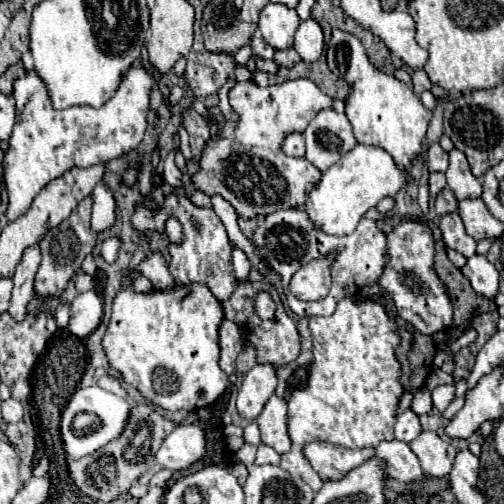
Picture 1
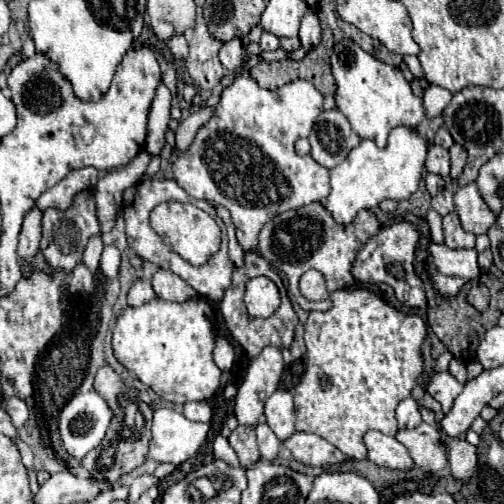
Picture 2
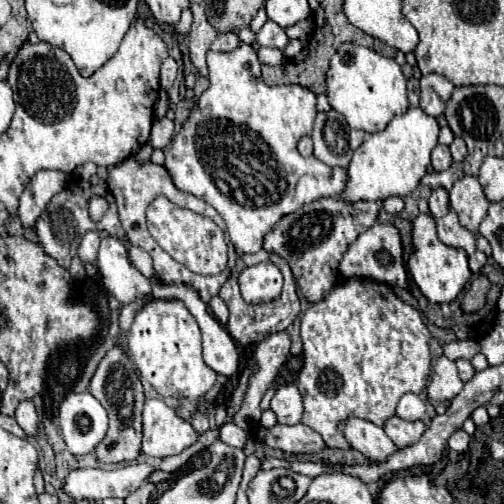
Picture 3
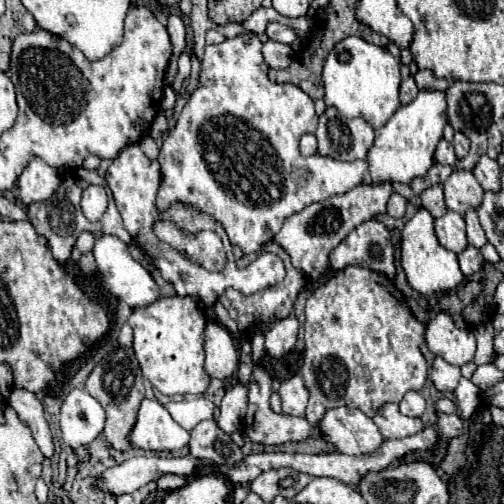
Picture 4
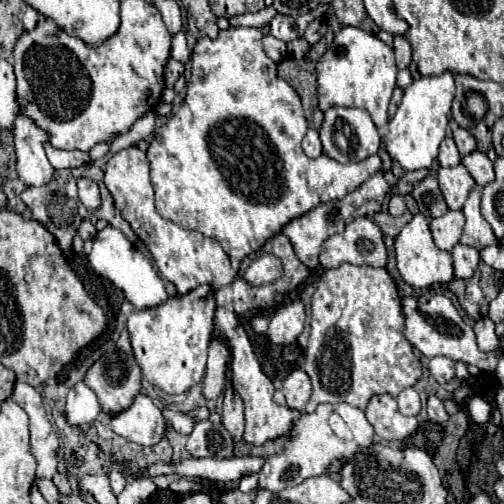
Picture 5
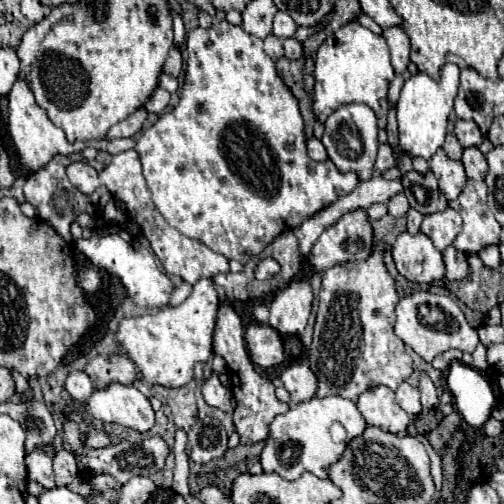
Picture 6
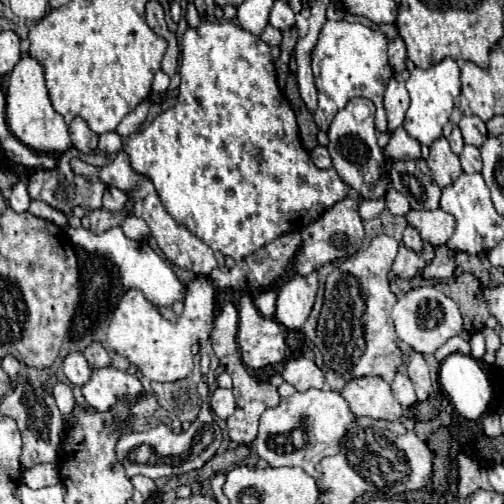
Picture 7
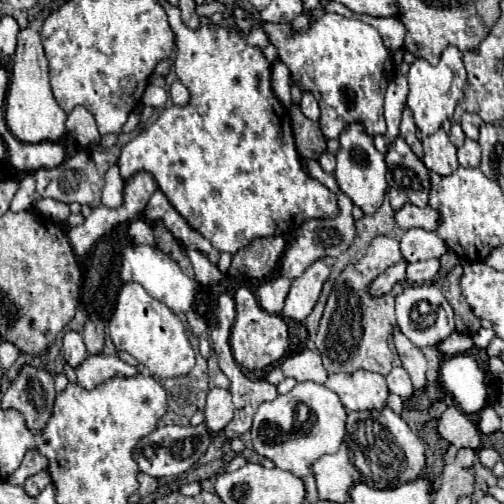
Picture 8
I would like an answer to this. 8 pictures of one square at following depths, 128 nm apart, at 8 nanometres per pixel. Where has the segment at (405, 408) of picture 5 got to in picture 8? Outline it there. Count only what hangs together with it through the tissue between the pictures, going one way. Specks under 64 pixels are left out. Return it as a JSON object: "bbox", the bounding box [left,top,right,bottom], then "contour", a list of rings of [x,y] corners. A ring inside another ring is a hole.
{"bbox":[386,366,414,398],"contour":[[[394,366],[390,370],[390,374],[386,376],[386,382],[388,382],[390,392],[398,394],[400,398],[410,398],[412,392],[414,392],[412,382],[410,382],[410,376],[408,376],[408,372],[402,366]]]}

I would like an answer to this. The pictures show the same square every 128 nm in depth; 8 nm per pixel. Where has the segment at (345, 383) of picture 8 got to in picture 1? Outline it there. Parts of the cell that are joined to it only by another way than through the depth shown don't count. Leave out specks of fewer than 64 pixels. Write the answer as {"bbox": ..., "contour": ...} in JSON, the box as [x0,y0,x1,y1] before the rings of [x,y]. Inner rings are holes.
{"bbox":[410,430,456,478],"contour":[[[422,430],[410,442],[410,448],[418,456],[426,476],[432,476],[432,478],[446,476],[456,456],[456,448],[450,442],[442,440],[434,430]]]}

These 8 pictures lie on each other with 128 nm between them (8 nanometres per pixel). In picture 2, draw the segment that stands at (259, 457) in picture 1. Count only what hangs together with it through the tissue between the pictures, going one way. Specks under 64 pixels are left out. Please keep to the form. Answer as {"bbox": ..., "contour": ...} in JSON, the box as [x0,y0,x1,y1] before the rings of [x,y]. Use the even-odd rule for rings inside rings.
{"bbox":[256,422,280,460],"contour":[[[266,422],[258,424],[256,436],[258,436],[258,448],[260,448],[262,458],[264,460],[274,460],[278,456],[278,450],[280,450],[280,440],[272,432],[272,428]]]}

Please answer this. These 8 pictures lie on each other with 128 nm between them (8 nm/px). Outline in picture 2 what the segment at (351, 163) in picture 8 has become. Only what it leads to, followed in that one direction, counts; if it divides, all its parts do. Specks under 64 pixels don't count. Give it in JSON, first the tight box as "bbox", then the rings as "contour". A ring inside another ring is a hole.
{"bbox":[308,110,362,170],"contour":[[[328,110],[318,116],[308,140],[312,146],[312,158],[332,170],[350,154],[354,146],[360,144],[362,138],[350,128],[344,114]]]}

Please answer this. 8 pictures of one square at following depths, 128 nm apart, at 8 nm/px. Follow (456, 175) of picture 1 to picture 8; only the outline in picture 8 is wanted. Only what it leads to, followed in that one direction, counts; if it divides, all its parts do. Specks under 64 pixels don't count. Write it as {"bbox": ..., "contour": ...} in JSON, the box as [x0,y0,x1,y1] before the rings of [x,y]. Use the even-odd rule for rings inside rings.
{"bbox":[462,112,482,140],"contour":[[[464,112],[464,114],[462,114],[462,130],[464,130],[464,134],[466,134],[468,138],[472,138],[472,140],[478,138],[478,128],[480,128],[480,124],[482,124],[480,116],[470,114],[470,112]]]}

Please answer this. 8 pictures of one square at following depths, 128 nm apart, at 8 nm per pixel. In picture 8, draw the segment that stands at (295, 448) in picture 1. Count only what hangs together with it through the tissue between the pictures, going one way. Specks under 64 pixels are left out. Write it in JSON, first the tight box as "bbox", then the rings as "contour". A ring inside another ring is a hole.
{"bbox":[316,236,402,376],"contour":[[[376,236],[366,252],[366,256],[350,266],[350,268],[344,268],[336,282],[334,282],[334,288],[330,292],[330,298],[326,302],[326,308],[324,308],[324,316],[320,320],[320,330],[318,330],[318,336],[316,336],[316,348],[320,350],[322,354],[322,362],[326,366],[328,372],[354,372],[358,368],[364,368],[364,370],[370,370],[370,372],[378,372],[382,376],[386,376],[392,368],[392,352],[388,348],[388,338],[392,334],[392,326],[394,326],[394,296],[380,296],[380,298],[374,298],[374,296],[368,296],[366,292],[366,286],[380,274],[384,272],[388,266],[392,264],[398,264],[402,262],[402,254],[398,250],[398,240],[396,238],[390,238],[390,236]]]}

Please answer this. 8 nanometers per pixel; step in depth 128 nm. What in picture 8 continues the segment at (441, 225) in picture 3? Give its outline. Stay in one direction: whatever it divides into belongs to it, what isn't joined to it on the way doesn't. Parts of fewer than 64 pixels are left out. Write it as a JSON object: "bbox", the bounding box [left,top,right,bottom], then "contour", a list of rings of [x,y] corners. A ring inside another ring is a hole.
{"bbox":[394,202,438,230],"contour":[[[406,202],[400,210],[396,210],[394,218],[396,218],[396,224],[402,230],[408,230],[408,228],[436,230],[436,224],[438,224],[438,212],[436,210],[432,210],[430,206],[418,208],[418,206],[410,204],[410,202]]]}

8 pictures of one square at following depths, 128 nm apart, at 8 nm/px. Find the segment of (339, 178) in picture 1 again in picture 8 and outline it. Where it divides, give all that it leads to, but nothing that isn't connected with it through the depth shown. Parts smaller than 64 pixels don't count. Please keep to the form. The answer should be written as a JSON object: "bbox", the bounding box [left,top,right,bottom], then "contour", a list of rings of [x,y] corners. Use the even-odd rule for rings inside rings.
{"bbox":[408,46,468,134],"contour":[[[456,46],[444,48],[440,62],[436,66],[432,66],[424,58],[416,58],[410,66],[410,72],[408,72],[408,86],[410,86],[408,106],[414,112],[416,126],[422,130],[422,134],[436,132],[442,126],[442,122],[454,114],[454,108],[464,98],[464,90],[468,86],[466,68],[462,62],[462,52]]]}

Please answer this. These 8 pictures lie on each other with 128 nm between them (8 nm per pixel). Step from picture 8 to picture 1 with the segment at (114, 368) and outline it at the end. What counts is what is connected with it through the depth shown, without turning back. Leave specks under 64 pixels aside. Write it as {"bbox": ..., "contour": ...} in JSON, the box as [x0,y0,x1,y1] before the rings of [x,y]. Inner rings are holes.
{"bbox":[97,376,206,470],"contour":[[[109,376],[100,377],[97,381],[99,387],[110,391],[120,397],[127,397],[127,391],[121,387],[120,383],[116,379],[112,379]],[[174,420],[174,430],[164,438],[156,452],[156,464],[168,470],[182,470],[204,458],[206,454],[206,438],[204,430],[198,422],[186,424],[182,420]]]}

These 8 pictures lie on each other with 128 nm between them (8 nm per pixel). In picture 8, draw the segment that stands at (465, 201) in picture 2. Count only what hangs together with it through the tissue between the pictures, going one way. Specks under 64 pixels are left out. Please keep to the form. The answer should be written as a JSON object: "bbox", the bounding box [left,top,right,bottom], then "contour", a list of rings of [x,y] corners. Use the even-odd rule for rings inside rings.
{"bbox":[422,128,458,176],"contour":[[[444,128],[436,130],[430,136],[424,136],[422,146],[424,146],[424,158],[422,160],[424,160],[428,170],[438,172],[440,176],[446,176],[458,168],[456,146],[450,142]]]}

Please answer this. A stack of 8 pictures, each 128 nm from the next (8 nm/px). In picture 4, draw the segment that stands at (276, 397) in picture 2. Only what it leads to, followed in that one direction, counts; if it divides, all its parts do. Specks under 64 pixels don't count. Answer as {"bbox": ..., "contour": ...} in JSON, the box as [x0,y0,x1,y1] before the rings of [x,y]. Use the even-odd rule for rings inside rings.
{"bbox":[280,374,308,416],"contour":[[[294,374],[292,378],[284,380],[280,390],[282,398],[282,412],[290,416],[304,416],[306,402],[308,402],[308,388],[304,386],[304,378],[300,374]]]}

